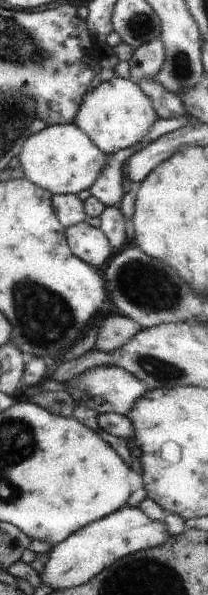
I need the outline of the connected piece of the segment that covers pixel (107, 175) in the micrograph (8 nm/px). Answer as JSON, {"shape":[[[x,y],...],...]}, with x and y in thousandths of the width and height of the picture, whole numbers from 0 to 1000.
{"shape":[[[654,239],[625,247],[572,250],[548,257],[500,257],[500,277],[462,296],[462,301],[433,311],[433,324],[481,341],[510,346],[558,346],[587,334],[587,296],[582,296],[582,276],[635,257],[673,252],[707,240]]]}

